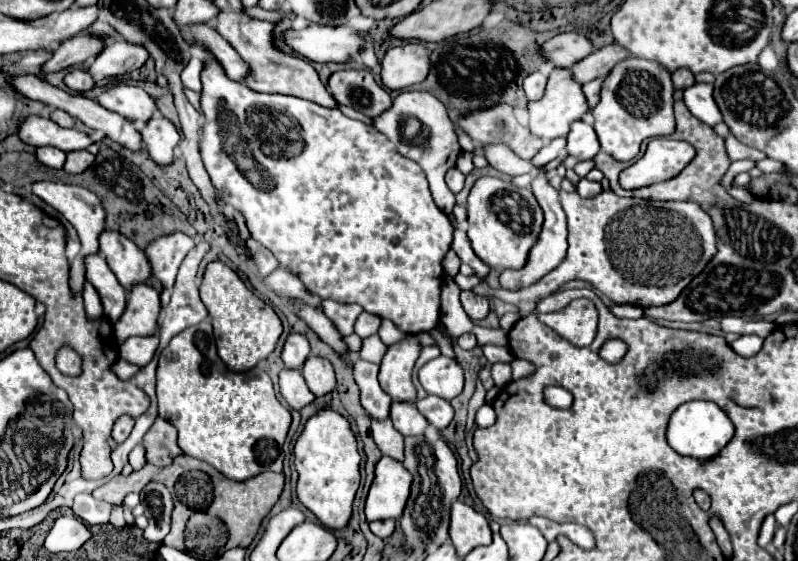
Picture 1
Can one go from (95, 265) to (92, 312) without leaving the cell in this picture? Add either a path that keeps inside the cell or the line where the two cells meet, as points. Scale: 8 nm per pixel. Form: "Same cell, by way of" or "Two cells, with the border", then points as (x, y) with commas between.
Two cells, with the border (89, 284), (93, 285), (93, 288), (95, 288), (96, 293), (101, 297), (101, 302), (103, 303), (104, 316)

